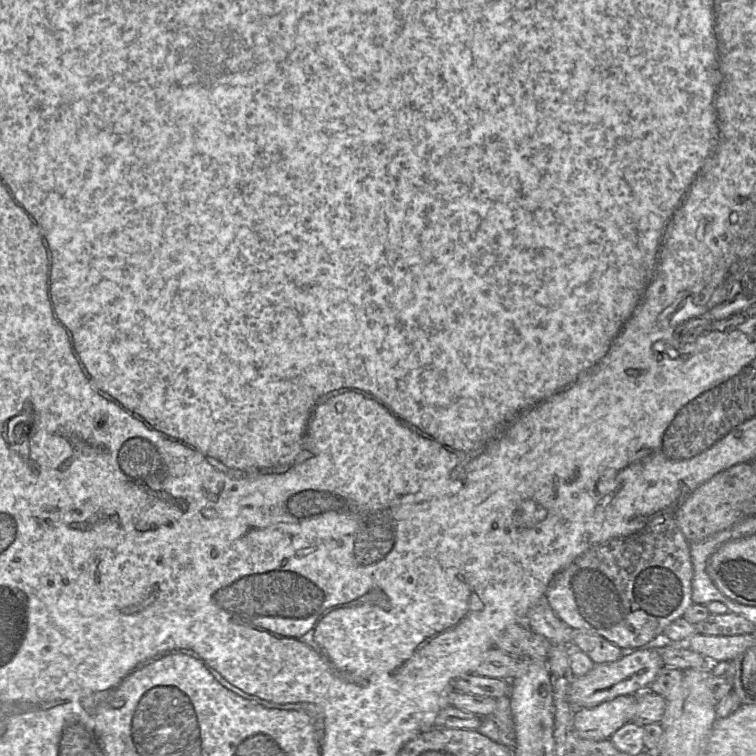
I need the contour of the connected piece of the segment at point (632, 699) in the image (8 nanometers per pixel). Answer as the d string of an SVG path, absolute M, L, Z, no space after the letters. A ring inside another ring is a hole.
M637 694L623 695L593 708L577 709L574 728L587 740L609 739L614 732L631 721L636 712Z

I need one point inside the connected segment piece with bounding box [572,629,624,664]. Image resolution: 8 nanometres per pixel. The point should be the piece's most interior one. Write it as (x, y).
(598, 649)

